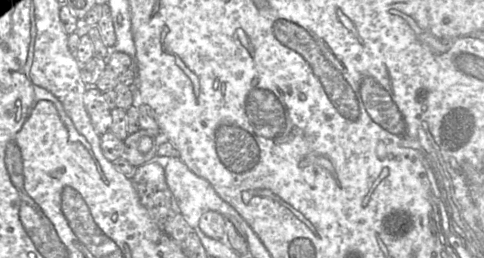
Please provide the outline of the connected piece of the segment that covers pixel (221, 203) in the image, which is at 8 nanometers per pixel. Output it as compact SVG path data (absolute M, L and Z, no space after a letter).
M179 157L165 159L163 167L166 183L174 199L174 211L180 212L193 229L201 230L199 219L204 212L210 210L221 213L225 218L236 219L242 229L246 225L235 208Z

